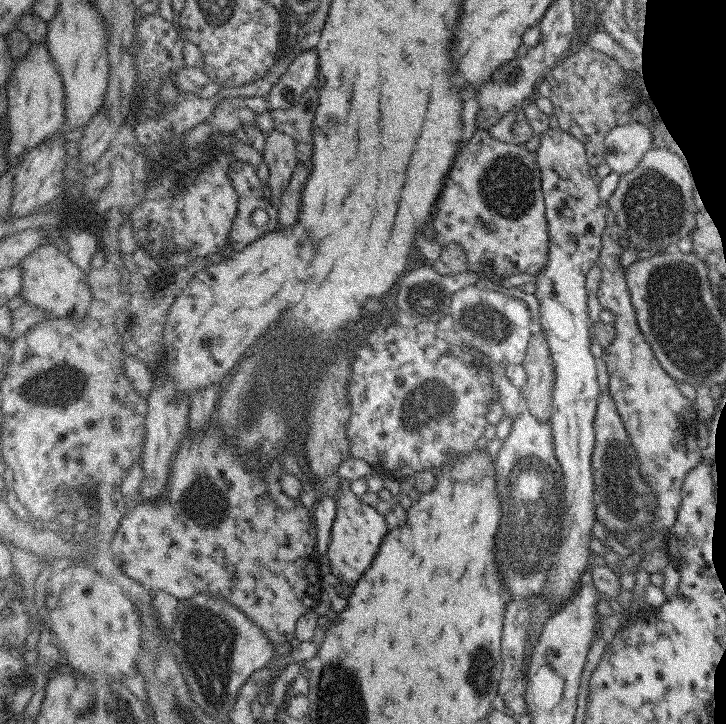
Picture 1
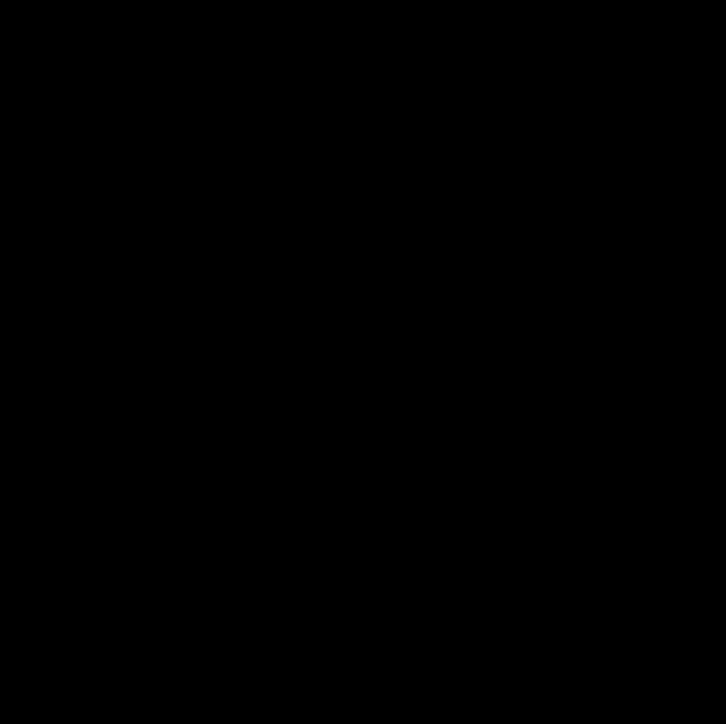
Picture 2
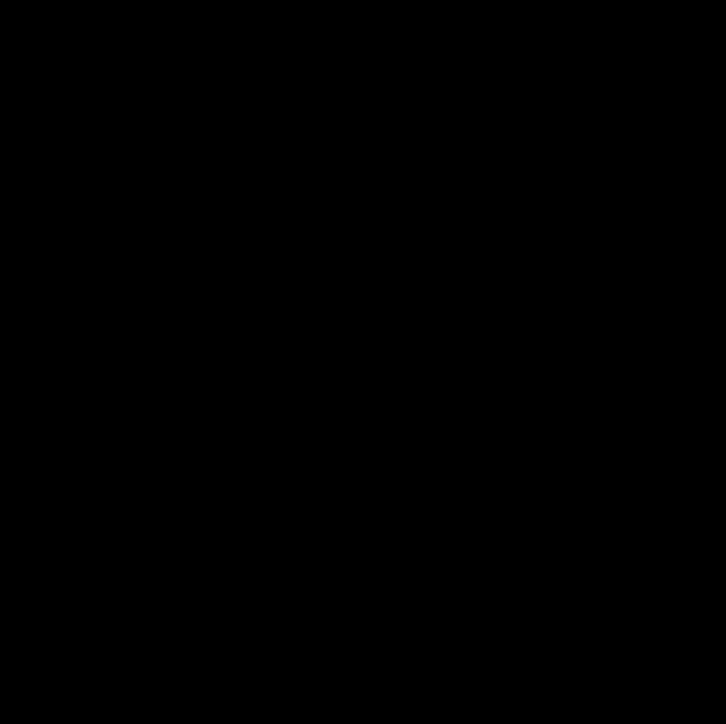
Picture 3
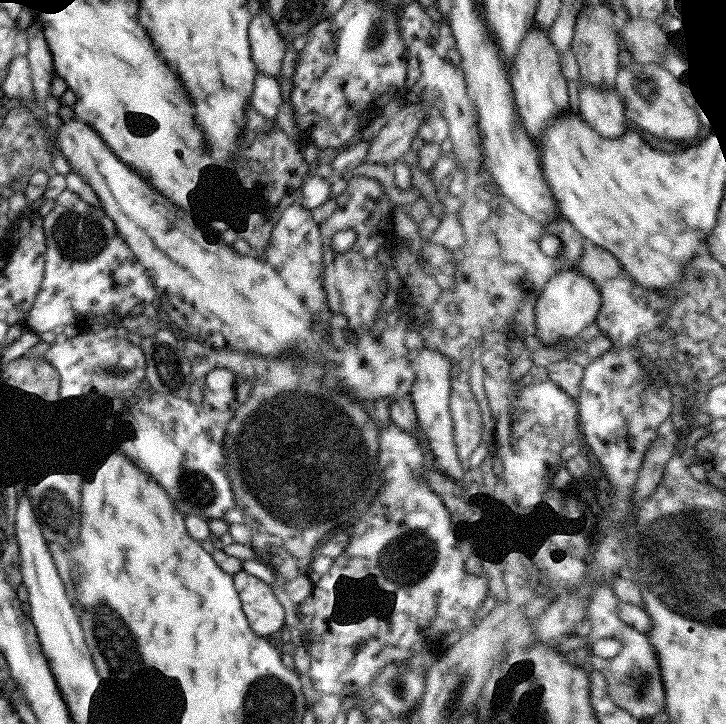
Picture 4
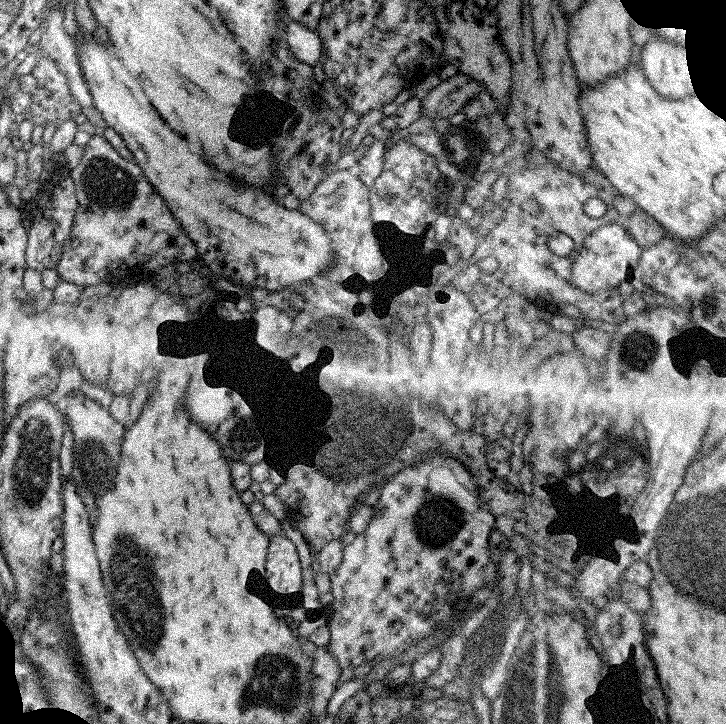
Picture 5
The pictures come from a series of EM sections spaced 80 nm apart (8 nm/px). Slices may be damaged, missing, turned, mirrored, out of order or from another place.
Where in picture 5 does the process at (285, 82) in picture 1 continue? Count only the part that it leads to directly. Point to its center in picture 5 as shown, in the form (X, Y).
(305, 46)

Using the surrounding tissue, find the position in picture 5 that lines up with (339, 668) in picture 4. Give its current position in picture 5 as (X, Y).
(364, 643)

